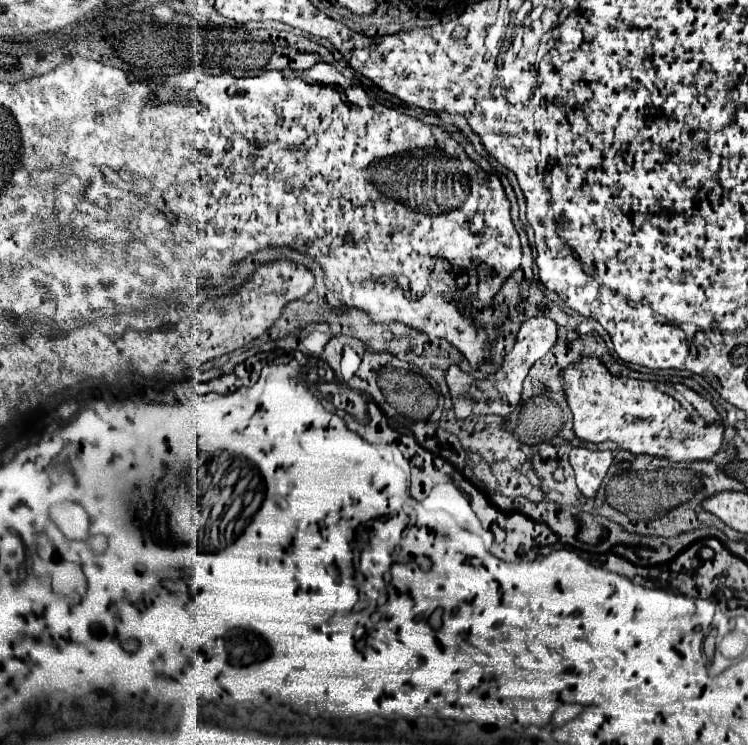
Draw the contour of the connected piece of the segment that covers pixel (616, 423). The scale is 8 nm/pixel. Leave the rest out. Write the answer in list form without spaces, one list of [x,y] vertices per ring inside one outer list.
[[[597,358],[569,366],[563,390],[573,412],[573,430],[585,442],[617,442],[633,454],[681,460],[711,458],[723,442],[723,420],[715,406],[685,384],[659,384],[613,376]]]

